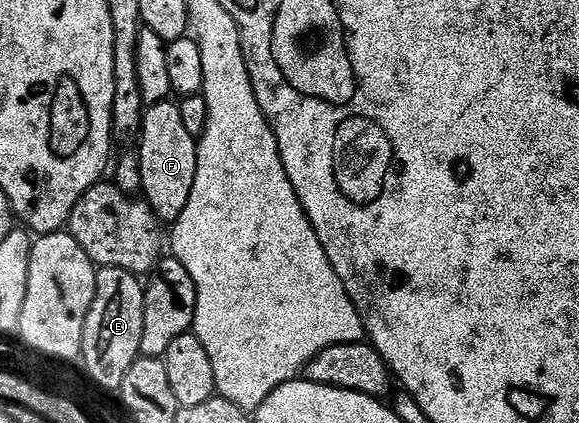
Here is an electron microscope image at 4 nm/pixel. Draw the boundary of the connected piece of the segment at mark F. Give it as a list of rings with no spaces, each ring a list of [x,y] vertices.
[[[172,100],[147,107],[138,134],[141,136],[138,153],[143,199],[161,223],[174,223],[178,216],[182,216],[182,208],[186,208],[186,200],[190,200],[190,188],[194,188],[194,176],[198,168],[198,138],[186,132],[179,105]]]

